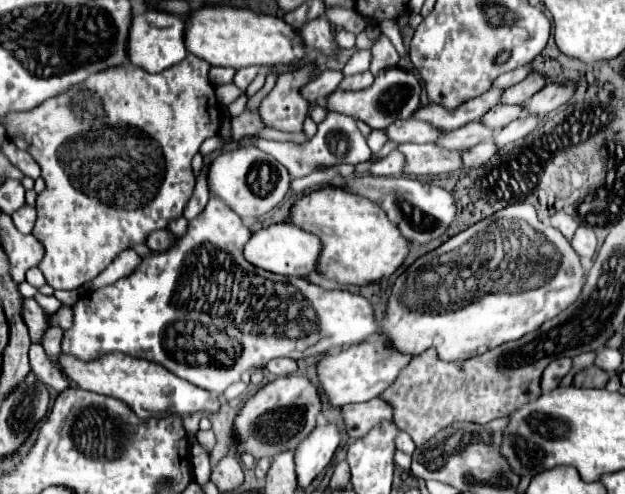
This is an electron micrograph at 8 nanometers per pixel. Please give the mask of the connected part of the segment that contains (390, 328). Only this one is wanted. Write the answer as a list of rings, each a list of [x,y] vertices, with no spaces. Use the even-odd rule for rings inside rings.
[[[515,204],[505,206],[491,218],[469,226],[465,232],[449,238],[433,252],[417,258],[397,278],[389,296],[383,332],[403,354],[417,356],[435,348],[443,360],[467,360],[505,342],[519,340],[521,336],[537,330],[545,320],[567,310],[579,298],[585,274],[581,258],[559,230],[543,224],[535,210],[521,210]]]

